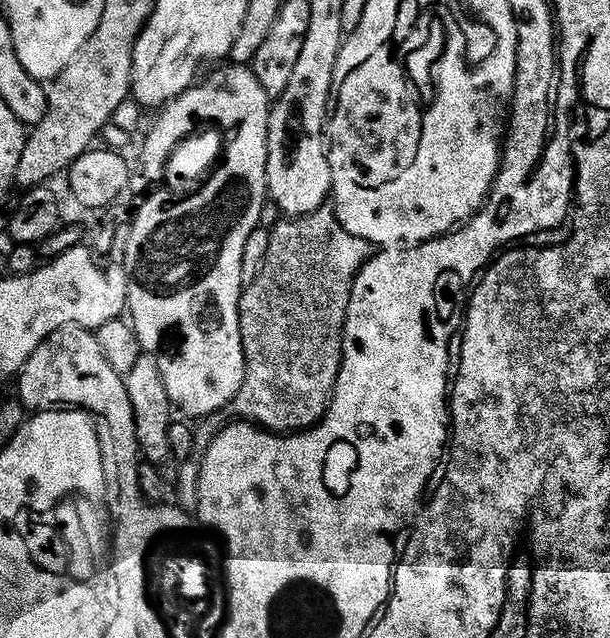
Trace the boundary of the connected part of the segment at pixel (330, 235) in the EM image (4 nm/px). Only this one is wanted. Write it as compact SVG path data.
M319 208L309 212L299 213L297 216L287 217L286 222L282 222L270 234L270 243L266 246L266 255L262 258L262 267L258 270L258 275L254 279L249 279L248 285L242 291L240 300L240 332L242 333L242 343L246 353L246 379L240 388L240 392L230 403L229 413L234 413L233 417L238 420L253 419L255 423L267 428L272 432L301 432L308 430L312 426L317 426L326 409L330 407L330 398L334 394L334 385L338 379L338 373L342 367L342 337L346 327L346 317L348 316L348 304L352 296L354 281L362 265L372 257L371 243L364 241L360 236L349 234L342 221L338 219L337 213L330 208Z

